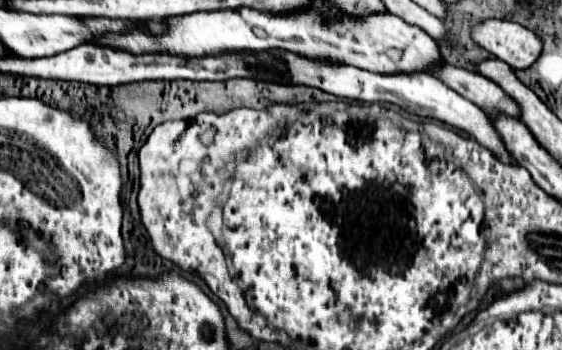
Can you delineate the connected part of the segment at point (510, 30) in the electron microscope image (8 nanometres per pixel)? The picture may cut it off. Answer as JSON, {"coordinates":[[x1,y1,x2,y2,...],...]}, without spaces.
{"coordinates":[[481,20,471,26,471,38,495,58,507,62,513,70,531,66,541,54,541,40,537,34,509,20]]}

